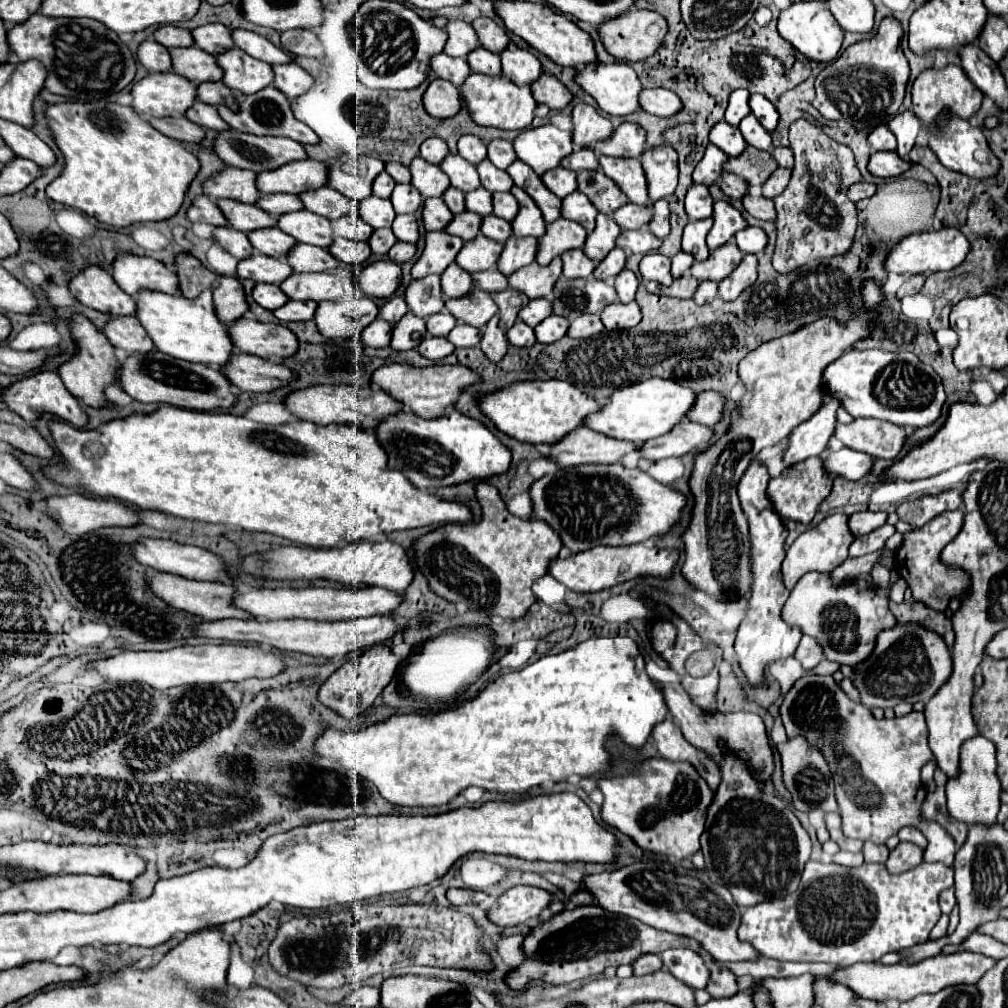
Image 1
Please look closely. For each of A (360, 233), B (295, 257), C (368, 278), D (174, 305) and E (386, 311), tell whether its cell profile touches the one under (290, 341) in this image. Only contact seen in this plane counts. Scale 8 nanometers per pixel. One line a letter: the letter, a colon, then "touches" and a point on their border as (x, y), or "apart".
A: apart
B: apart
C: apart
D: touches (232, 339)
E: apart

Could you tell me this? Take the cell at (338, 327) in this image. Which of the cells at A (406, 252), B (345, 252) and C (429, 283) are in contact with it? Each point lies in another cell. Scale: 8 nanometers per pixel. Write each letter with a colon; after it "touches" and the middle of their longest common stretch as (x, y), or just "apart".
A: apart
B: apart
C: apart

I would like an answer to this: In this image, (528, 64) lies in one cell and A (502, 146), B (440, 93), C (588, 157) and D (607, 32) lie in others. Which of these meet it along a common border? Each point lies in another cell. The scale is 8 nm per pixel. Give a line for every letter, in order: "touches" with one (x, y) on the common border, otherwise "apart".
A: apart
B: apart
C: apart
D: apart

